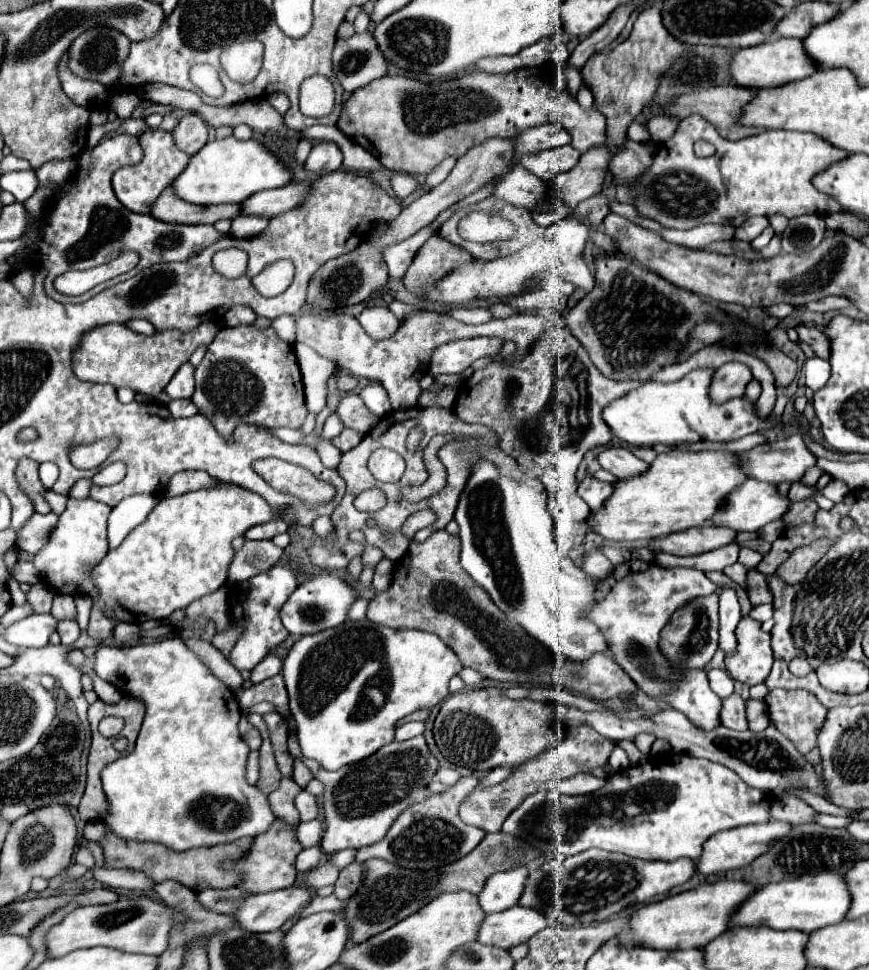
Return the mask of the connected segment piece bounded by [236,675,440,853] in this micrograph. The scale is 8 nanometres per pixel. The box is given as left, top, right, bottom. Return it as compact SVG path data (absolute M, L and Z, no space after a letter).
M276 675L272 679L266 679L258 685L250 685L248 689L242 689L240 693L236 691L238 703L240 705L256 705L260 701L270 701L276 705L276 711L288 721L290 725L290 737L288 737L288 749L292 757L302 759L302 763L314 773L316 779L320 779L326 785L324 791L324 811L326 811L326 831L320 841L320 847L324 853L334 853L340 849L360 849L372 843L378 843L396 817L412 807L414 803L424 801L430 797L428 783L438 771L438 759L430 753L426 741L422 735L412 737L408 741L392 741L384 747L380 747L372 757L366 757L362 761L356 761L352 765L344 765L338 771L326 771L318 765L318 761L308 759L302 755L298 737L296 737L296 725L290 715L288 707L288 693L284 687L282 675Z

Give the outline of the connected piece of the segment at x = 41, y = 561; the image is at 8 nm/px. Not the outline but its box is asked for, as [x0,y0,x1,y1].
[34,497,110,601]

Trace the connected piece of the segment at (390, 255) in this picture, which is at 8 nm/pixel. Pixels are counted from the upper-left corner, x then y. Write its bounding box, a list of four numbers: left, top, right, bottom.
[384,225,434,279]

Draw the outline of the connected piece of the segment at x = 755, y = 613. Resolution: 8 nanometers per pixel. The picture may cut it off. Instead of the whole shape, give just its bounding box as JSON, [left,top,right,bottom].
[750,605,774,621]

